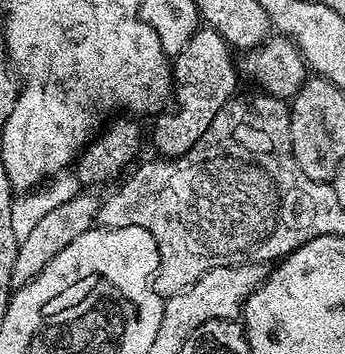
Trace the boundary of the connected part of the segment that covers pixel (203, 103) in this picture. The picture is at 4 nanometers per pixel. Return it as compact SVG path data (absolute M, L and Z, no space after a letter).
M202 26L183 45L183 49L172 60L173 94L171 106L162 110L152 120L153 123L153 147L158 156L166 159L177 159L183 153L187 153L207 133L211 121L215 121L215 113L223 109L230 99L234 98L237 87L237 75L239 79L239 67L233 63L234 52L229 43L218 31Z

